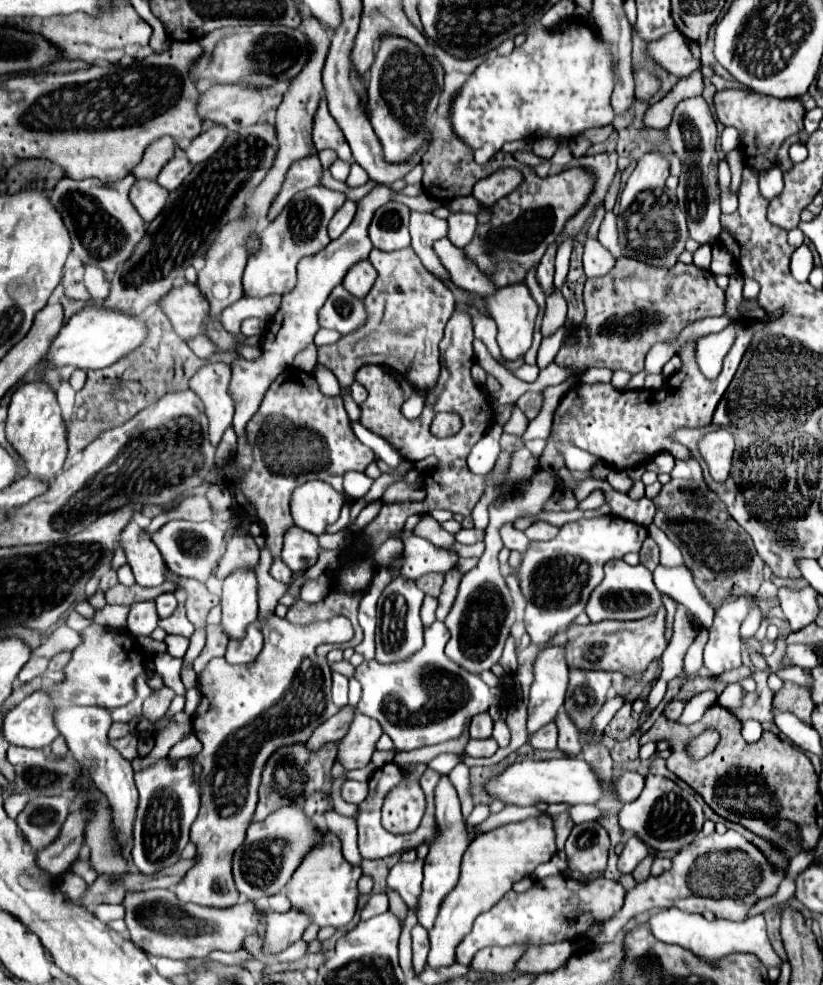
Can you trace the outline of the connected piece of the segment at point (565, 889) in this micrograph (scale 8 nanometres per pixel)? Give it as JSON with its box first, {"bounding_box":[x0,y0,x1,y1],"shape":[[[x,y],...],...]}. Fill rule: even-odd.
{"bounding_box":[456,874,626,964],"shape":[[[556,874],[548,876],[544,880],[534,880],[534,886],[528,888],[526,892],[508,892],[502,896],[498,904],[494,904],[488,912],[480,914],[474,920],[474,928],[470,934],[464,936],[464,940],[456,948],[456,962],[458,964],[470,964],[474,954],[486,946],[514,946],[514,944],[530,944],[530,946],[540,946],[540,944],[554,944],[554,942],[564,942],[564,940],[574,940],[594,924],[604,922],[606,918],[614,916],[622,904],[624,904],[624,894],[626,890],[622,888],[620,882],[608,880],[606,876],[594,878],[594,880],[576,880],[570,874]]]}

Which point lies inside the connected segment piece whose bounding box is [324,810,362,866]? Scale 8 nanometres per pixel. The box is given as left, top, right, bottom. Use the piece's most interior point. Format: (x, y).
(345, 828)

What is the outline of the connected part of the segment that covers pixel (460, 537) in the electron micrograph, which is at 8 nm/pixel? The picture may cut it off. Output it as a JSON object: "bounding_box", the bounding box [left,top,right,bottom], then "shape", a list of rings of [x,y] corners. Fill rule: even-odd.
{"bounding_box":[456,528,484,544],"shape":[[[470,528],[470,530],[460,530],[456,534],[456,540],[460,544],[474,544],[474,542],[480,542],[484,538],[484,530],[480,528]]]}

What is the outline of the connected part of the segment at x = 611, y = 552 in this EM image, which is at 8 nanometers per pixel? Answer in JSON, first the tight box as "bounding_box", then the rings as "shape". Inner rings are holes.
{"bounding_box":[520,516,648,646],"shape":[[[600,516],[568,522],[562,526],[560,534],[548,542],[530,542],[520,566],[520,588],[530,600],[530,604],[526,604],[524,624],[532,644],[544,646],[556,632],[568,628],[574,618],[584,612],[588,596],[602,582],[602,566],[628,552],[640,552],[647,537],[648,530],[644,526],[618,516]]]}

